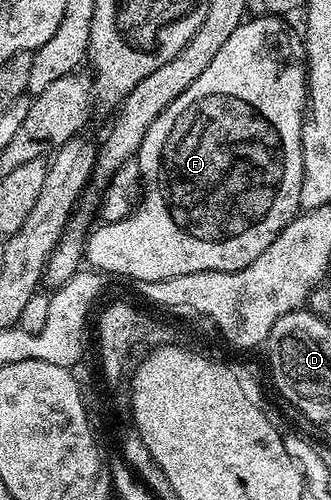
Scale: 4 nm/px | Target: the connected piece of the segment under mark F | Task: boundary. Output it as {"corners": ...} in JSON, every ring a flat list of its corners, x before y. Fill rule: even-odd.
{"corners":[[253,16,241,23,227,44,219,48,215,60,207,64,207,69,199,75,199,80,187,88,169,107,162,112,147,128,147,136,143,136,143,144,137,149,135,160,141,169,143,197,133,213,118,222,105,222,94,229,85,240,84,261,92,269,106,275,118,274,121,278,134,278,137,284,151,280,167,280,171,276,187,276,191,272,235,272,239,268,247,268,255,256,287,228,291,219,296,218,301,210,299,188,303,184,303,148,301,133,307,113,307,63,305,61,305,44,300,33,297,34,288,26,281,16]]}

